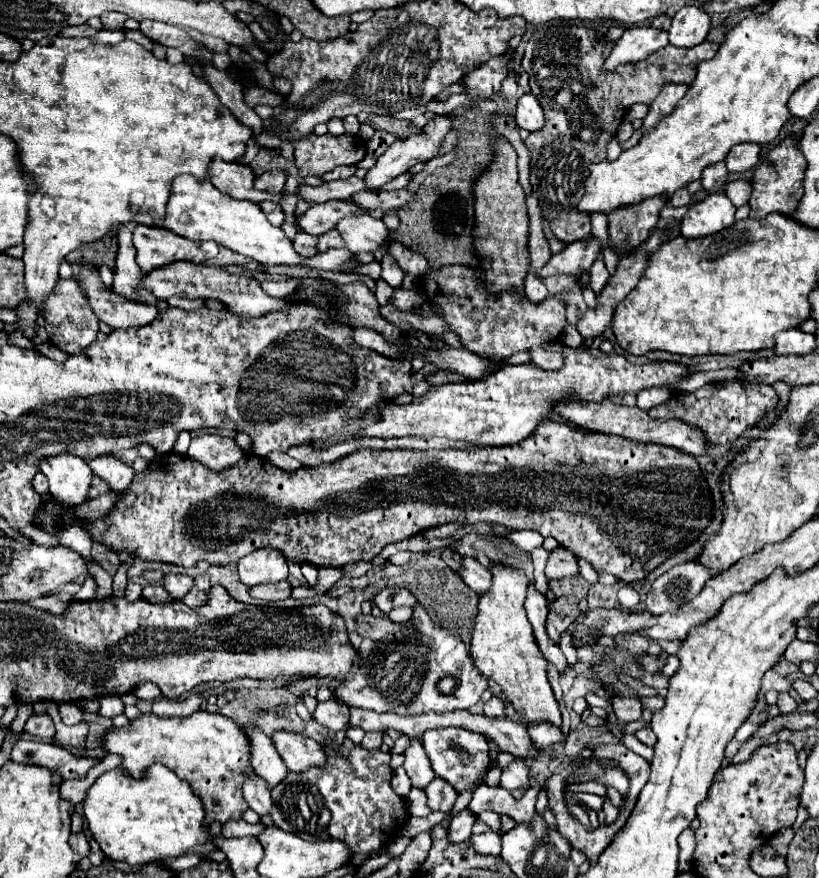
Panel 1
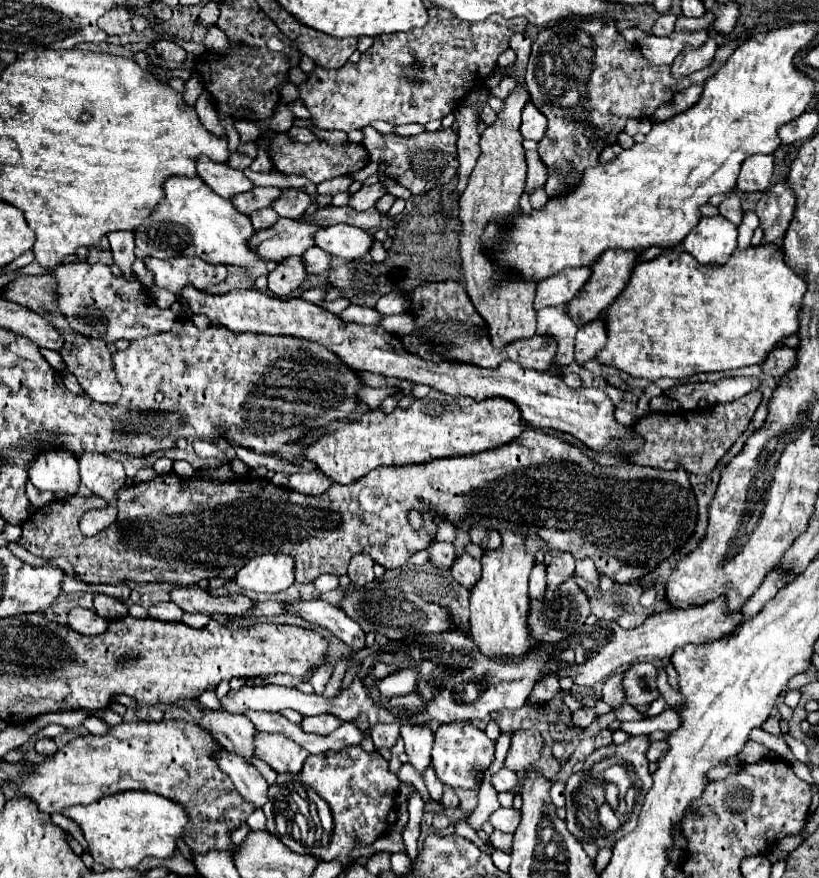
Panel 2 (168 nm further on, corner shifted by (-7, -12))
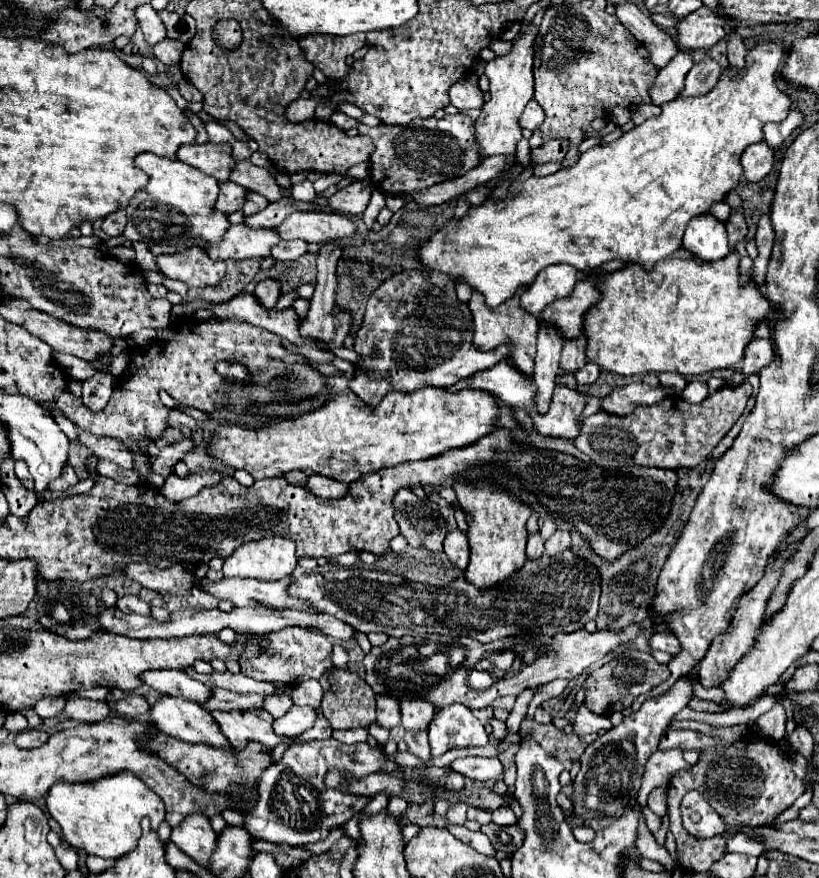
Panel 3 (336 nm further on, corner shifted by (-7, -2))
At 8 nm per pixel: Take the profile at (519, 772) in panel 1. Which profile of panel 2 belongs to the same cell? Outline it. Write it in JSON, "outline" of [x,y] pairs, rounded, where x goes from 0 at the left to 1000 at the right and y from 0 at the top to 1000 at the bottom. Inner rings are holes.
{"outline":[[[614,875],[602,884],[602,895],[607,902],[626,902],[634,895],[634,884],[631,879]]]}

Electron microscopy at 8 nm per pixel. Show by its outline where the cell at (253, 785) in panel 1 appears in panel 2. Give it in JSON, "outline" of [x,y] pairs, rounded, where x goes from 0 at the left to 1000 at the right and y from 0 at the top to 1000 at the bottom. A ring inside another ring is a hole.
{"outline":[[[277,854],[265,859],[265,868],[267,875],[272,875],[272,879],[277,879],[277,884],[284,888],[292,904],[311,920],[321,920],[321,916],[326,913],[328,893],[326,888],[321,888],[321,884],[311,877],[309,870]]]}

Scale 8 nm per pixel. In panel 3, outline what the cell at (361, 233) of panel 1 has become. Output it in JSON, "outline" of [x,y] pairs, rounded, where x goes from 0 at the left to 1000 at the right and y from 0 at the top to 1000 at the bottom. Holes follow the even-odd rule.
{"outline":[[[360,241],[341,260],[343,273],[372,273],[372,276],[407,276],[433,267],[433,255],[416,244],[407,241]]]}

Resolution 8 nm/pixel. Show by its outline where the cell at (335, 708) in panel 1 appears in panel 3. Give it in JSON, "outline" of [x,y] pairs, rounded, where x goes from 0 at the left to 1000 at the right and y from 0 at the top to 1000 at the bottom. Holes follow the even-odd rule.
{"outline":[[[355,804],[350,813],[333,820],[336,836],[346,836],[353,841],[368,838],[385,822],[385,806],[380,804]]]}

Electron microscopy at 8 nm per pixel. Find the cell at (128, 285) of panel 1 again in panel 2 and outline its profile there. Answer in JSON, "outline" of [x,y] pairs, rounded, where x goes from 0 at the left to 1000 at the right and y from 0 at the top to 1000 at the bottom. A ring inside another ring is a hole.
{"outline":[[[136,264],[133,267],[133,278],[136,278],[136,287],[138,287],[138,296],[140,301],[148,305],[148,312],[153,319],[167,319],[165,310],[162,310],[162,298],[167,296],[162,282],[162,264]]]}

